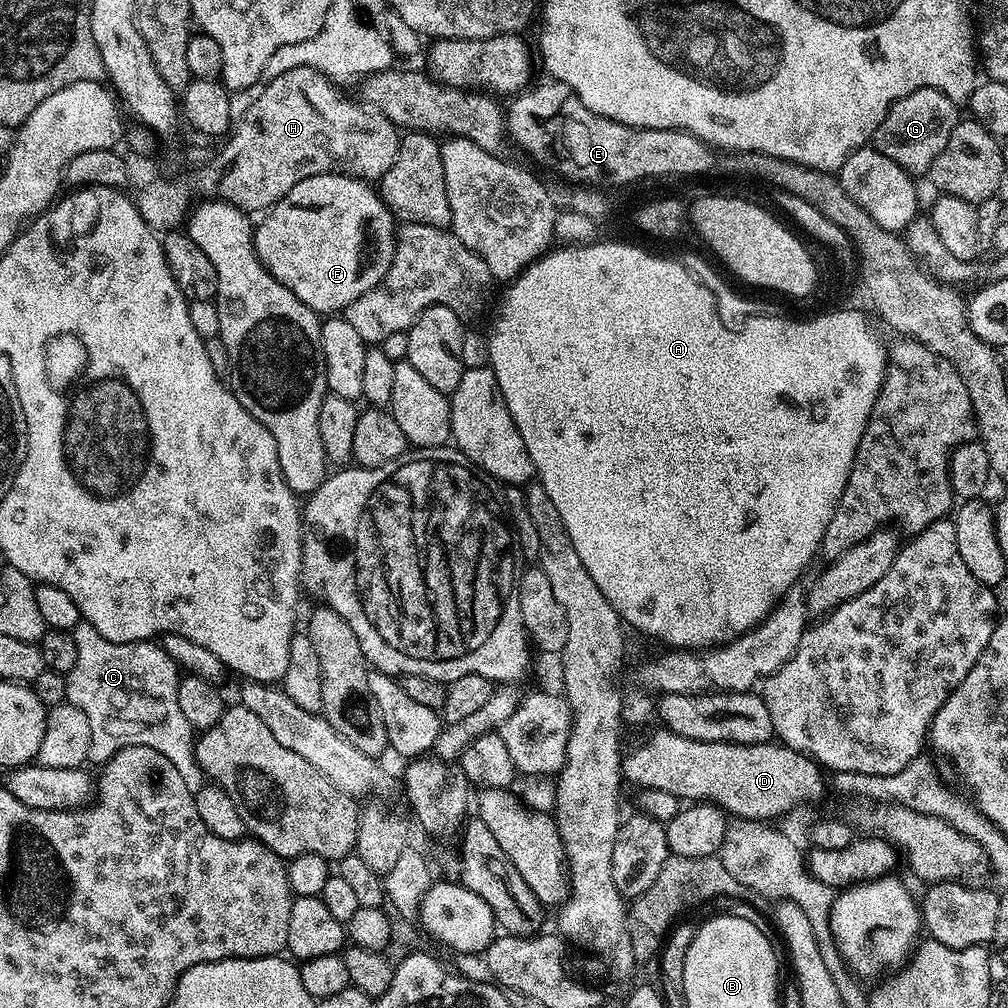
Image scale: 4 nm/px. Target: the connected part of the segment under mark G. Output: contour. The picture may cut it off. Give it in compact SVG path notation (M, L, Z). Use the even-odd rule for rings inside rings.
M937 88L914 90L914 94L906 94L906 98L890 106L876 131L874 147L886 154L890 162L896 162L912 173L913 177L923 177L934 158L942 154L946 142L950 142L950 134L954 134L954 126L958 123L956 112L958 105Z

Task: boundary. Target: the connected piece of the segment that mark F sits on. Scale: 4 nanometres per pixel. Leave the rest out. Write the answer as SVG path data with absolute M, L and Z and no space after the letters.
M342 172L302 178L290 194L273 204L263 216L264 221L255 225L252 234L258 258L271 276L278 278L286 290L290 290L317 314L343 313L358 298L362 298L362 294L377 288L384 282L396 253L398 224L392 211L380 199L379 191L371 183Z

